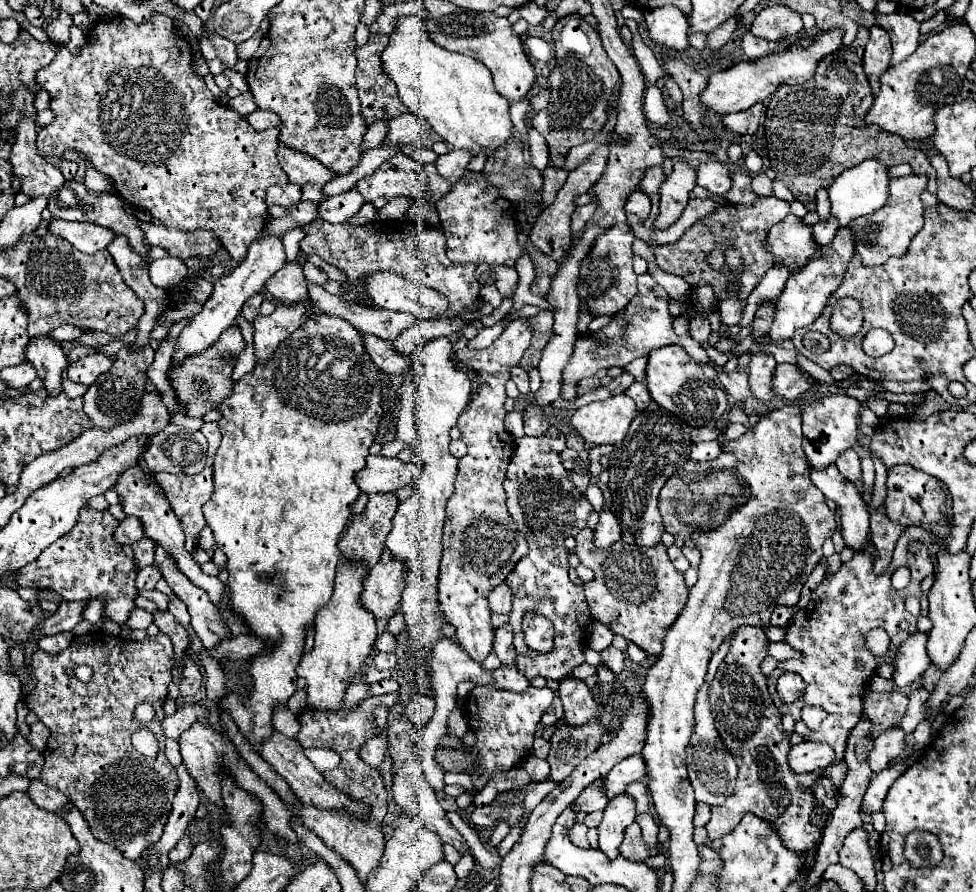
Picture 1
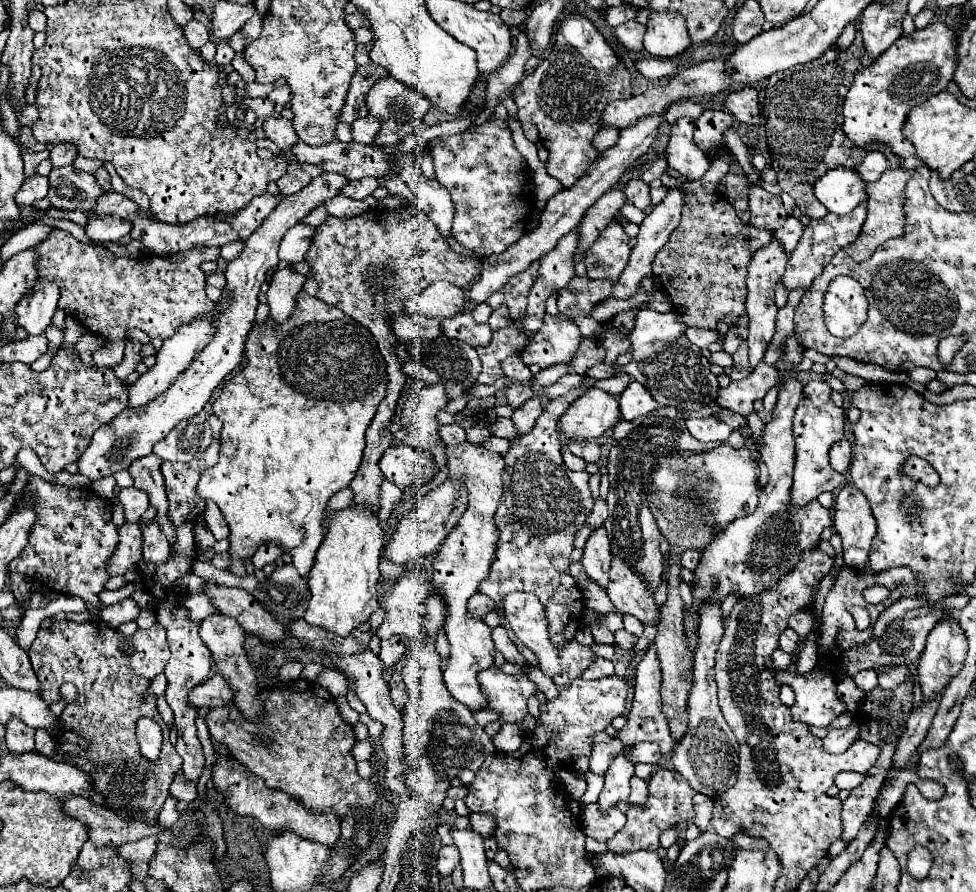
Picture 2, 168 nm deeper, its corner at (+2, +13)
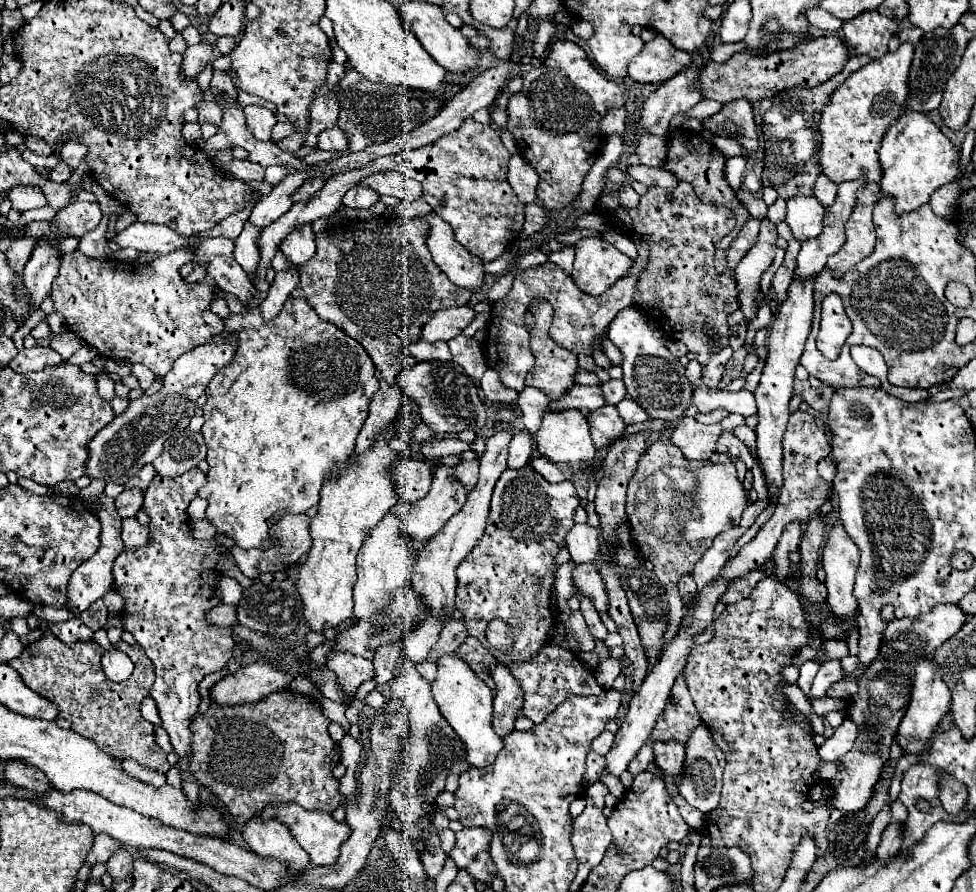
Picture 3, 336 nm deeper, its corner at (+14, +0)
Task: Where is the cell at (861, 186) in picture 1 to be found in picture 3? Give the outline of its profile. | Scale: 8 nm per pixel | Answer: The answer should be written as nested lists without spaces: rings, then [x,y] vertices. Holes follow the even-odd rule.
[[[815,195],[809,197],[793,197],[787,201],[787,223],[793,231],[793,235],[799,241],[805,241],[809,237],[817,237],[823,231],[823,217],[827,213],[827,207],[823,207]]]

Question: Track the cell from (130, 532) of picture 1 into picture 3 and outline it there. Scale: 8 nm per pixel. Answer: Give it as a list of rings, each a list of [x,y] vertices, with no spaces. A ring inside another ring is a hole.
[[[125,489],[117,499],[115,507],[121,517],[135,517],[143,505],[143,493],[137,489]]]

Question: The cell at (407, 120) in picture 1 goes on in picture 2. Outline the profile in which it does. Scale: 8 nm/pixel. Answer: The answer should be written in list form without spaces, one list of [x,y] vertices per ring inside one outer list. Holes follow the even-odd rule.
[[[365,116],[365,118],[357,118],[351,124],[351,134],[353,134],[353,140],[371,144],[375,140],[375,134],[379,132],[379,128],[381,128],[381,124],[375,116]]]

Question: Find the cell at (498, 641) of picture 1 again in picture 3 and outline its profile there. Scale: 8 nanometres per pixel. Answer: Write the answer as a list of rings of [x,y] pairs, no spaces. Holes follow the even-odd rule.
[[[493,663],[491,677],[497,685],[493,699],[493,731],[499,737],[507,737],[515,727],[515,715],[523,705],[523,689],[507,665]]]

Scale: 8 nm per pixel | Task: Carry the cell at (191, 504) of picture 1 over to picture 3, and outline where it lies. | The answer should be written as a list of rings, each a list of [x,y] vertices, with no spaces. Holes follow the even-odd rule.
[[[191,469],[189,473],[183,473],[179,477],[167,479],[167,477],[155,477],[149,485],[149,489],[145,491],[145,499],[142,509],[147,513],[151,523],[149,523],[149,535],[153,535],[149,539],[149,543],[145,547],[141,547],[141,551],[123,551],[113,565],[113,577],[115,583],[113,587],[123,595],[125,599],[125,609],[123,609],[123,629],[131,631],[133,637],[137,639],[137,643],[145,649],[147,657],[153,661],[155,665],[155,683],[149,691],[149,695],[155,699],[157,709],[159,709],[159,717],[163,721],[163,729],[167,731],[173,751],[177,753],[179,761],[177,767],[181,765],[181,759],[191,755],[191,731],[189,725],[193,721],[193,715],[199,709],[199,693],[197,693],[197,685],[201,683],[201,679],[209,673],[221,671],[227,661],[231,659],[231,651],[233,651],[233,631],[231,627],[209,627],[205,623],[205,611],[211,609],[213,605],[219,603],[217,595],[215,595],[215,583],[219,579],[219,573],[215,571],[217,559],[221,553],[229,553],[235,557],[237,565],[241,572],[251,580],[257,580],[259,573],[275,573],[281,571],[285,565],[293,565],[297,563],[309,549],[311,549],[311,535],[309,535],[309,517],[307,515],[285,515],[281,519],[281,523],[277,527],[273,527],[273,537],[277,539],[277,547],[271,547],[267,551],[261,549],[249,549],[249,551],[241,551],[237,547],[233,547],[233,543],[229,543],[223,535],[217,535],[213,541],[209,543],[199,543],[191,537],[189,533],[189,521],[187,521],[187,507],[191,503],[191,499],[197,495],[197,489],[201,489],[205,485],[205,473],[201,469]]]

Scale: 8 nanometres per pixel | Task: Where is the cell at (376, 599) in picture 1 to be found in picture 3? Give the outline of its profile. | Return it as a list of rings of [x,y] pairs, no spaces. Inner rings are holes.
[[[437,467],[433,473],[433,485],[431,491],[409,505],[409,511],[403,517],[405,523],[405,535],[413,541],[413,543],[421,543],[425,545],[433,535],[437,535],[441,531],[441,527],[463,507],[465,499],[467,499],[467,491],[465,487],[461,487],[461,483],[457,483],[457,479],[453,479],[453,475],[449,473],[451,467]]]

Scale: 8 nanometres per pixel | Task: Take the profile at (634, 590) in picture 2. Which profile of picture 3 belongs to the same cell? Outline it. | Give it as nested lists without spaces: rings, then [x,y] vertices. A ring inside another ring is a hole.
[[[593,563],[577,565],[573,571],[573,583],[577,587],[581,587],[581,591],[585,591],[585,595],[591,597],[591,601],[595,603],[599,613],[609,611],[609,597],[605,591],[605,583],[603,583],[603,579]]]

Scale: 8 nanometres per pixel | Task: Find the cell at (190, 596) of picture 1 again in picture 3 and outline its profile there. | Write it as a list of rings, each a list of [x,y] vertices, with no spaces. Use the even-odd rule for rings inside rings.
[[[135,517],[133,519],[123,519],[123,529],[121,529],[121,539],[125,543],[127,551],[135,551],[145,547],[149,541],[149,529],[141,525]]]

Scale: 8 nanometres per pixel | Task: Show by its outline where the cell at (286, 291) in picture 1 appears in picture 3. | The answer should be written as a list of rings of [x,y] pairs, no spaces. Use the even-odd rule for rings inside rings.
[[[303,225],[297,231],[289,233],[285,243],[281,243],[281,253],[295,267],[309,261],[315,253],[315,235],[311,231],[311,225]]]

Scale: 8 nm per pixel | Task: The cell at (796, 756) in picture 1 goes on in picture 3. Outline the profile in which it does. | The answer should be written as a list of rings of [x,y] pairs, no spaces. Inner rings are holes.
[[[845,719],[833,733],[833,737],[829,737],[821,747],[819,747],[819,755],[823,761],[839,761],[843,755],[849,753],[849,749],[853,749],[857,737],[857,727],[851,719]]]

